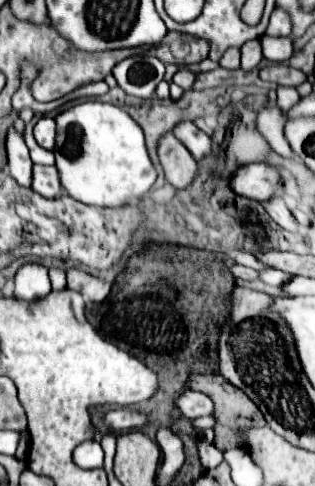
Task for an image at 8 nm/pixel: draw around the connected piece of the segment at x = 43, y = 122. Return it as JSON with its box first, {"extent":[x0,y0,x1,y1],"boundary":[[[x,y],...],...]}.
{"extent":[34,116,56,150],"boundary":[[[42,116],[38,120],[38,124],[34,126],[34,138],[36,142],[46,148],[46,150],[54,150],[56,144],[56,122],[48,116]]]}

